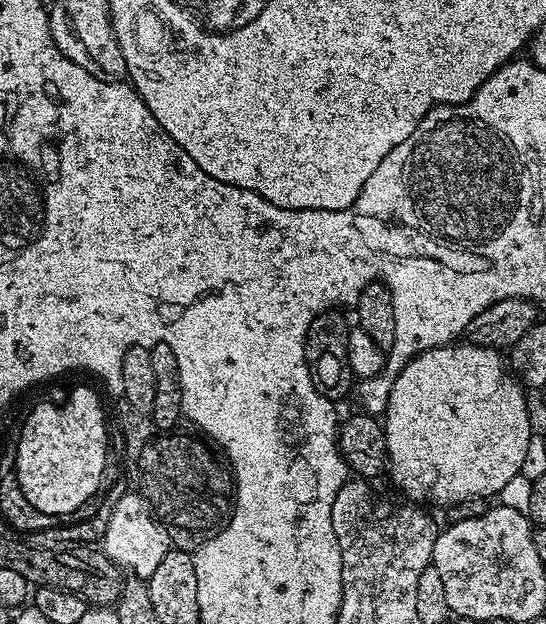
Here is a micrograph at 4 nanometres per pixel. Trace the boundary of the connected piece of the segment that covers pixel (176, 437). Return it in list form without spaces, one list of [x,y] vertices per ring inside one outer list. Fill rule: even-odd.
[[[151,338],[146,344],[124,344],[120,364],[121,368],[115,369],[113,378],[101,382],[104,389],[113,388],[117,396],[115,410],[106,408],[101,414],[101,422],[109,427],[110,443],[115,446],[121,443],[121,447],[118,450],[116,447],[111,456],[127,469],[125,474],[127,480],[125,490],[118,497],[115,496],[114,488],[108,484],[97,487],[93,499],[94,505],[97,504],[99,507],[105,508],[105,511],[111,512],[113,509],[121,508],[124,501],[137,503],[138,508],[144,512],[147,522],[153,523],[154,527],[164,532],[168,546],[174,551],[193,555],[199,546],[211,542],[211,538],[215,538],[219,534],[223,534],[223,530],[227,530],[227,526],[231,526],[231,521],[239,514],[241,508],[239,462],[231,455],[231,450],[226,448],[226,444],[218,439],[218,433],[209,429],[206,424],[201,424],[199,417],[189,416],[189,407],[185,404],[185,380],[181,380],[181,360],[177,360],[177,348],[173,348],[173,344],[169,344],[168,338]],[[164,345],[169,348],[169,352],[173,352],[173,360],[166,360],[165,363],[177,364],[177,416],[173,416],[173,420],[169,420],[169,424],[157,424],[157,372],[153,372],[152,364],[162,364],[162,361],[155,362],[151,356],[153,352],[157,351],[157,348]],[[134,351],[143,351],[149,357],[149,369],[153,376],[153,401],[143,412],[133,405],[133,400],[129,398],[129,393],[125,388],[126,357]]]

